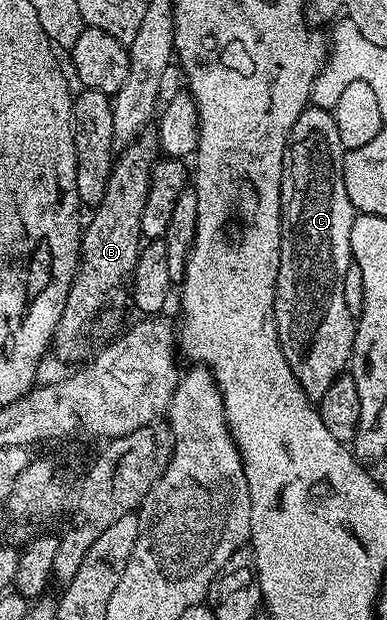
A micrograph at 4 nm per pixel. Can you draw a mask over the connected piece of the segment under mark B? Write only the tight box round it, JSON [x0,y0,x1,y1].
[52,130,160,360]

